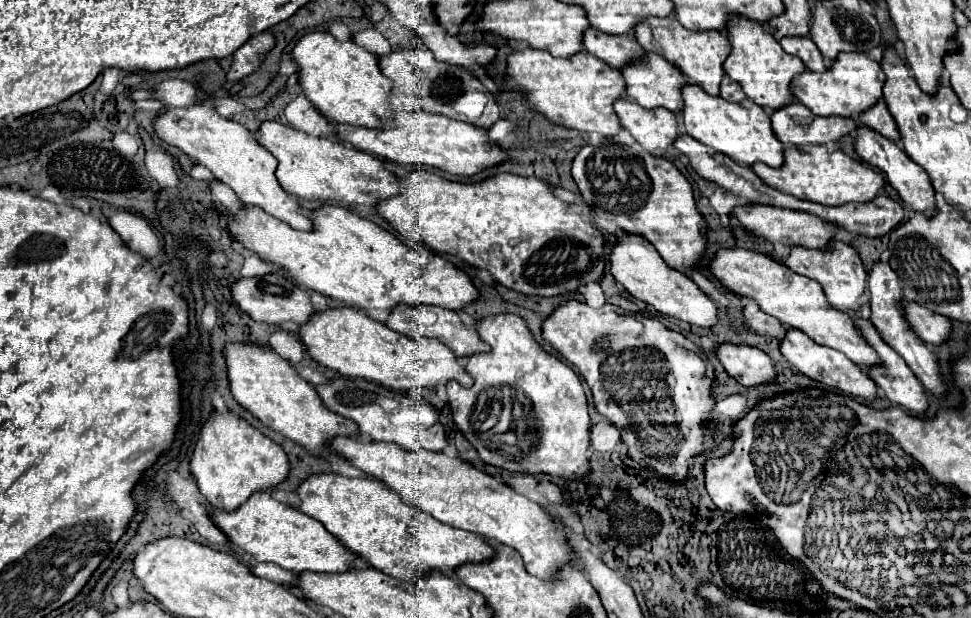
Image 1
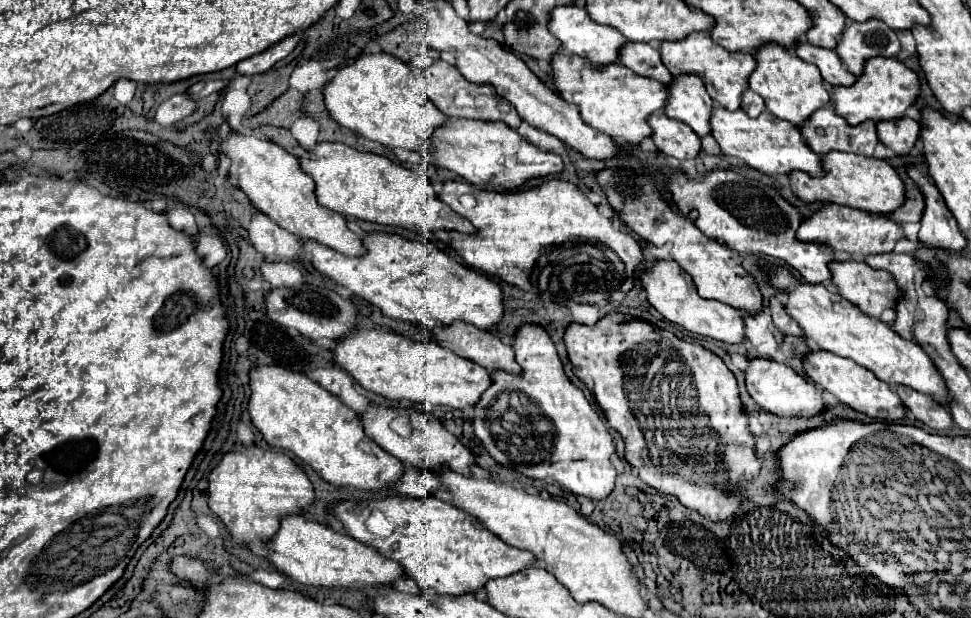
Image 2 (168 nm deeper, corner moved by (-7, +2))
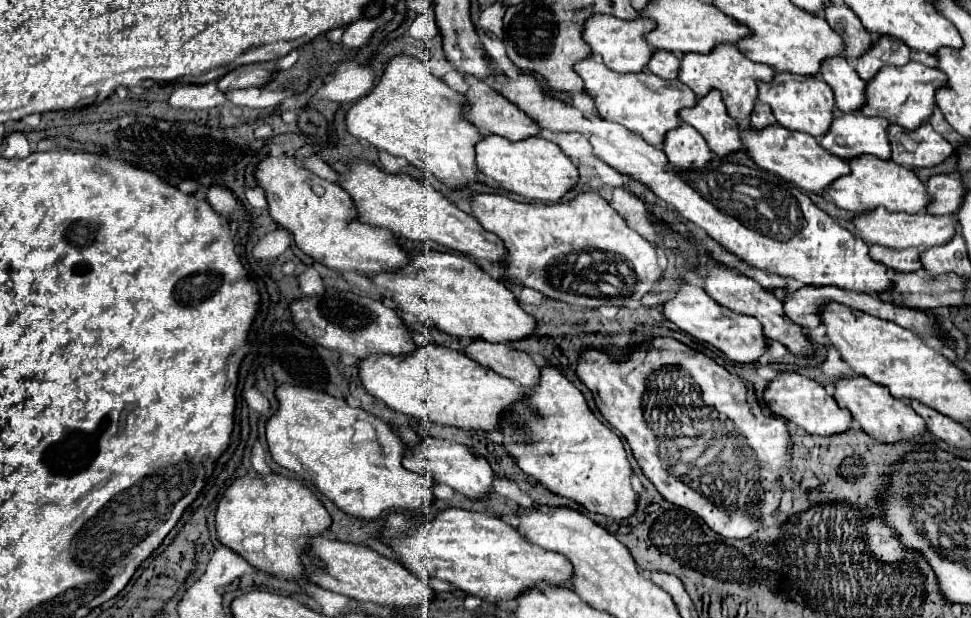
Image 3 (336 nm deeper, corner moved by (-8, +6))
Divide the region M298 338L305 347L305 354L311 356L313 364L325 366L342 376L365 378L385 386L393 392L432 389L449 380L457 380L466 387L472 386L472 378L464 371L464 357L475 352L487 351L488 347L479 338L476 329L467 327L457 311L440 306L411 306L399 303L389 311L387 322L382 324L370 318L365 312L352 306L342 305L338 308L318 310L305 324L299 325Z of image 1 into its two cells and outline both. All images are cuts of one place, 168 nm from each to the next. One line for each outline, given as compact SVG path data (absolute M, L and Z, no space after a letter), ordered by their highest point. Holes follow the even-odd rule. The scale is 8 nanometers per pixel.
M399 303L389 311L386 326L394 332L411 336L412 339L436 338L439 342L445 344L447 348L450 348L455 357L462 360L466 356L475 354L475 352L487 351L488 349L487 345L479 338L476 329L467 327L459 318L457 311L441 308L440 306L411 306Z
M342 305L338 308L318 310L305 324L299 325L298 338L305 347L305 354L311 356L313 364L325 366L342 376L365 378L385 386L393 392L408 392L408 390L432 389L436 385L449 380L457 380L466 387L472 386L472 378L464 371L464 361L455 357L455 354L445 344L436 338L412 339L411 336L399 334L381 322L376 322L365 312L352 306Z

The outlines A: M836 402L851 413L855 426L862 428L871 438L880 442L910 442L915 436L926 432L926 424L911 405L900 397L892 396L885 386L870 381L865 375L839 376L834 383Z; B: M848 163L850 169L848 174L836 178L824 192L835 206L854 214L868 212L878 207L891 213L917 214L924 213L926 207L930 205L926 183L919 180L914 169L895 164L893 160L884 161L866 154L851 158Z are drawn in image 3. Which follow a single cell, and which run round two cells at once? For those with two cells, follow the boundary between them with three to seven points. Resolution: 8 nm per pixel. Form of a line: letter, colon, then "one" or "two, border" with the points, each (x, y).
A: one
B: one

